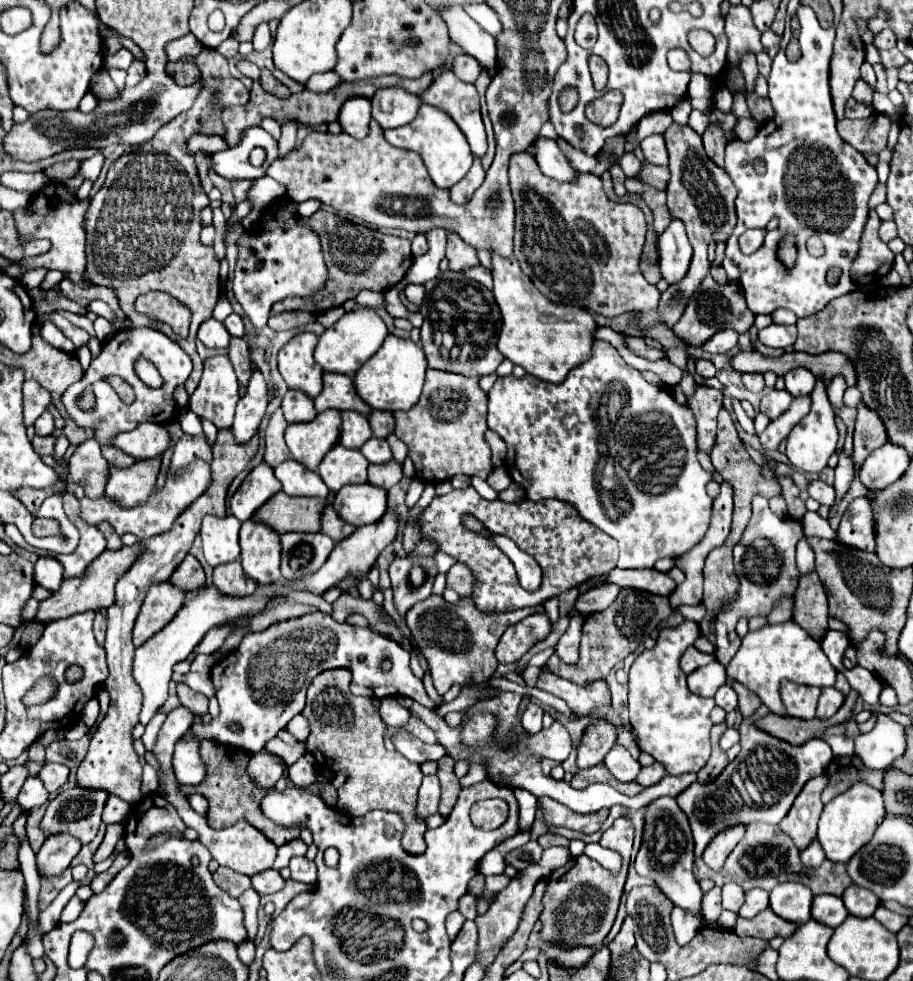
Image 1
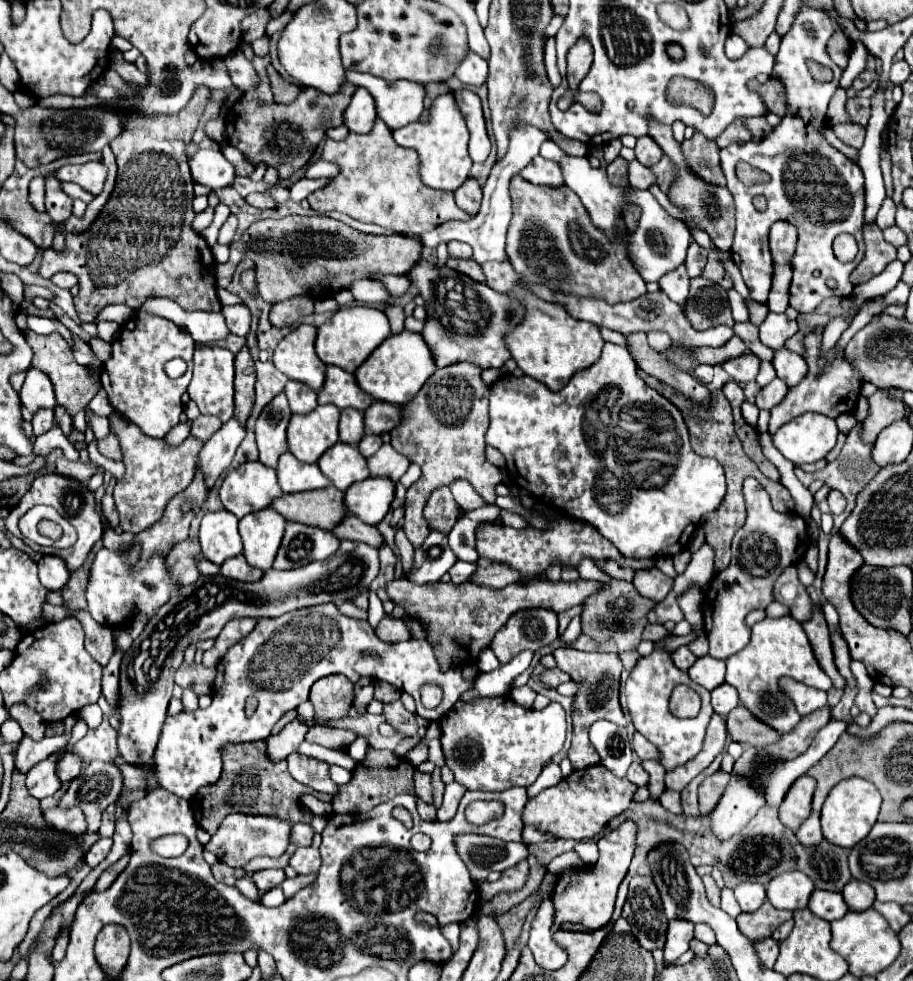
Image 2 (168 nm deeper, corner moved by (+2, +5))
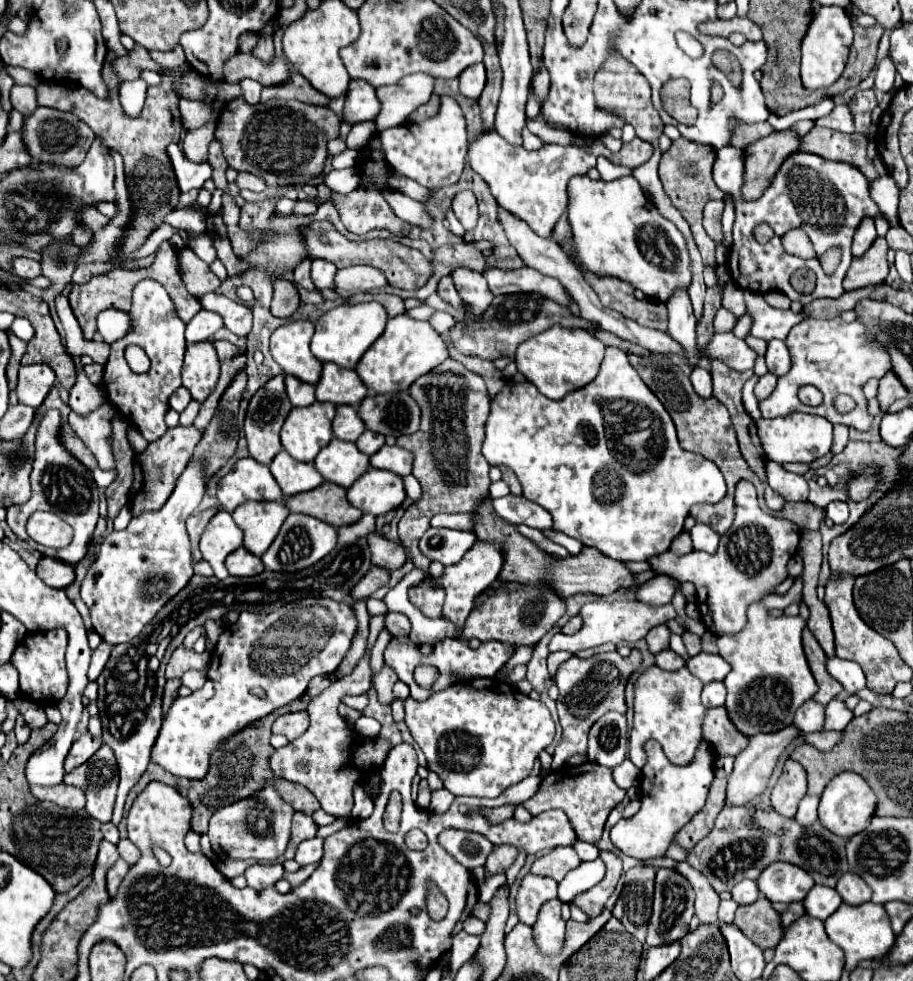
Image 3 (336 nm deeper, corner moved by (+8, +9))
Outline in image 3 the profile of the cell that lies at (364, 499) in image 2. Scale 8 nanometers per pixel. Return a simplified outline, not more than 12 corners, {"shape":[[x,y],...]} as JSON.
{"shape":[[369,468],[347,490],[363,514],[381,516],[403,502],[401,476]]}

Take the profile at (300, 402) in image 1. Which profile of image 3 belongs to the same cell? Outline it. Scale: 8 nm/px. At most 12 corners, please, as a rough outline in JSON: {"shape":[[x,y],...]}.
{"shape":[[285,376],[285,390],[293,406],[315,402],[315,386]]}

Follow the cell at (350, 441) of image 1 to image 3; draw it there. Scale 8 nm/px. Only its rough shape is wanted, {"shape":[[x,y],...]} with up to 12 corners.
{"shape":[[337,406],[333,434],[355,442],[365,430],[353,406]]}

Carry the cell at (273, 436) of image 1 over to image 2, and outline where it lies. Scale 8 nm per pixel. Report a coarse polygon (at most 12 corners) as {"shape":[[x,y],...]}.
{"shape":[[277,394],[259,414],[259,462],[275,468],[289,450],[291,410]]}

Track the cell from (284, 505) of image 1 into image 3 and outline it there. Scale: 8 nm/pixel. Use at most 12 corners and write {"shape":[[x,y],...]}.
{"shape":[[323,482],[287,498],[291,512],[309,514],[335,528],[363,516],[345,488]]}

